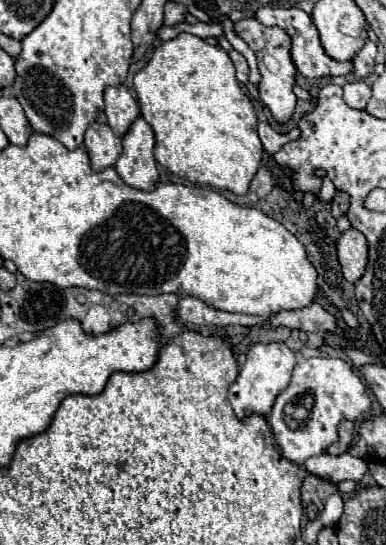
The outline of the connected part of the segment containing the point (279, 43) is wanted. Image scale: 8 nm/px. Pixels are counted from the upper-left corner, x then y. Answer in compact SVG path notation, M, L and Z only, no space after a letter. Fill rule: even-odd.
M247 18L247 20L239 20L235 22L235 32L249 44L249 48L255 52L257 60L259 60L259 70L261 70L261 82L259 82L259 98L261 102L269 108L271 116L285 124L293 118L295 112L295 104L297 98L293 94L293 86L295 86L295 66L293 60L289 56L289 36L281 30L281 28L267 28L263 26L259 20L255 18Z

